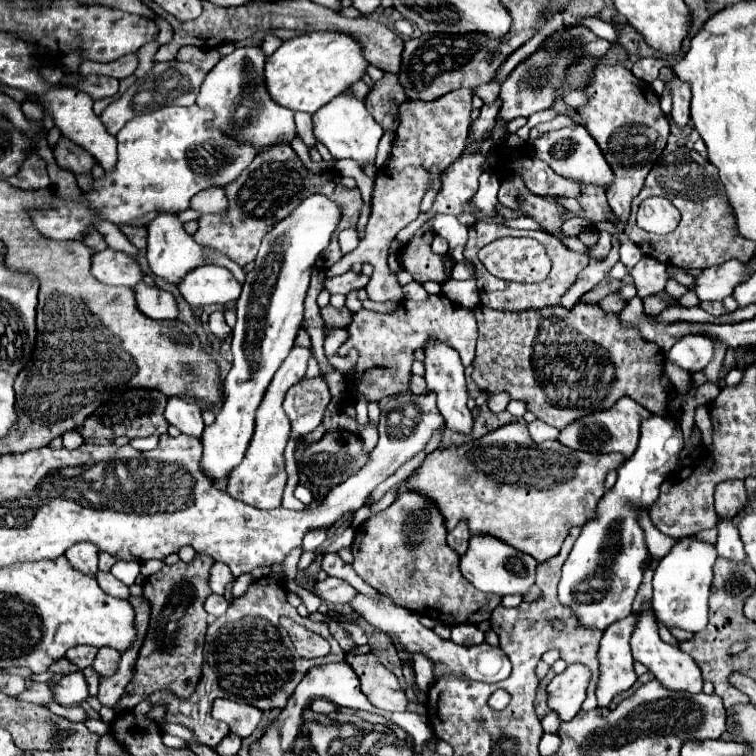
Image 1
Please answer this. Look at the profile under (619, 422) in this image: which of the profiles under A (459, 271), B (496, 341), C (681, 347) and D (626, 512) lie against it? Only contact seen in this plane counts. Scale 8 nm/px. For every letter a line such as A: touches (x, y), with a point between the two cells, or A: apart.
A: apart
B: touches (609, 407)
C: apart
D: touches (639, 436)

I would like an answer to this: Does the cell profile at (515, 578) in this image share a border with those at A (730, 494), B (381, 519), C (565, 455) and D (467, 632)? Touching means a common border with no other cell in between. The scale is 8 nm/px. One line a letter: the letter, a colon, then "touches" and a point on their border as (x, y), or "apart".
A: apart
B: touches (471, 583)
C: touches (508, 544)
D: apart

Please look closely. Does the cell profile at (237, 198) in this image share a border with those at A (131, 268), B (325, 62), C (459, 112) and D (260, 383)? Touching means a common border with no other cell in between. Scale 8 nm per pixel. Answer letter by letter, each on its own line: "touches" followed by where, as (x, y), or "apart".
A: apart
B: apart
C: touches (336, 262)
D: touches (295, 209)

